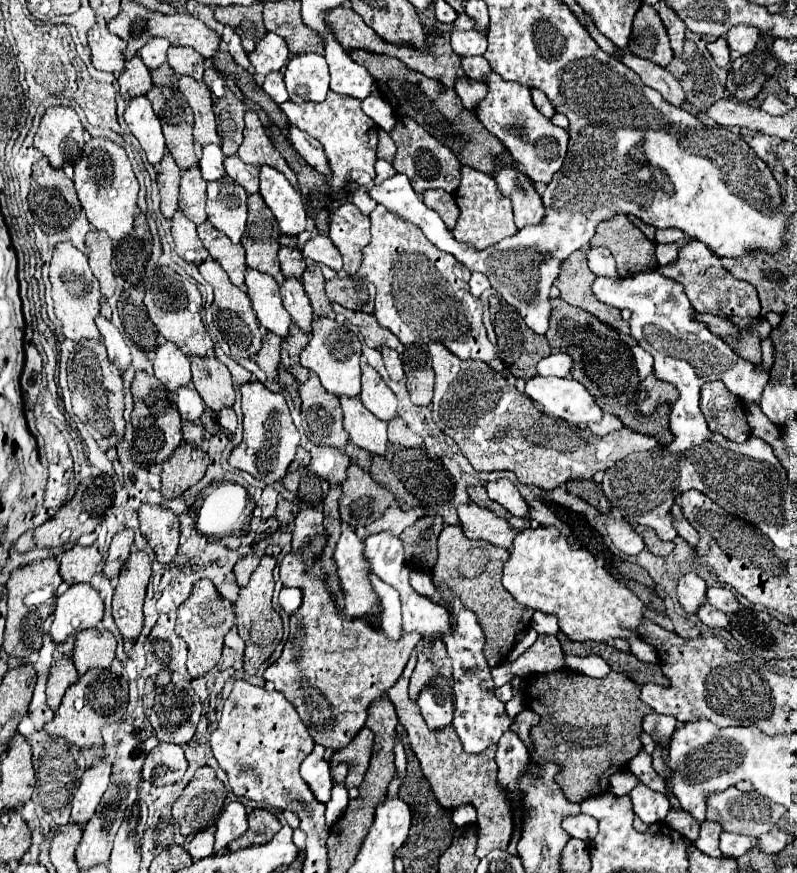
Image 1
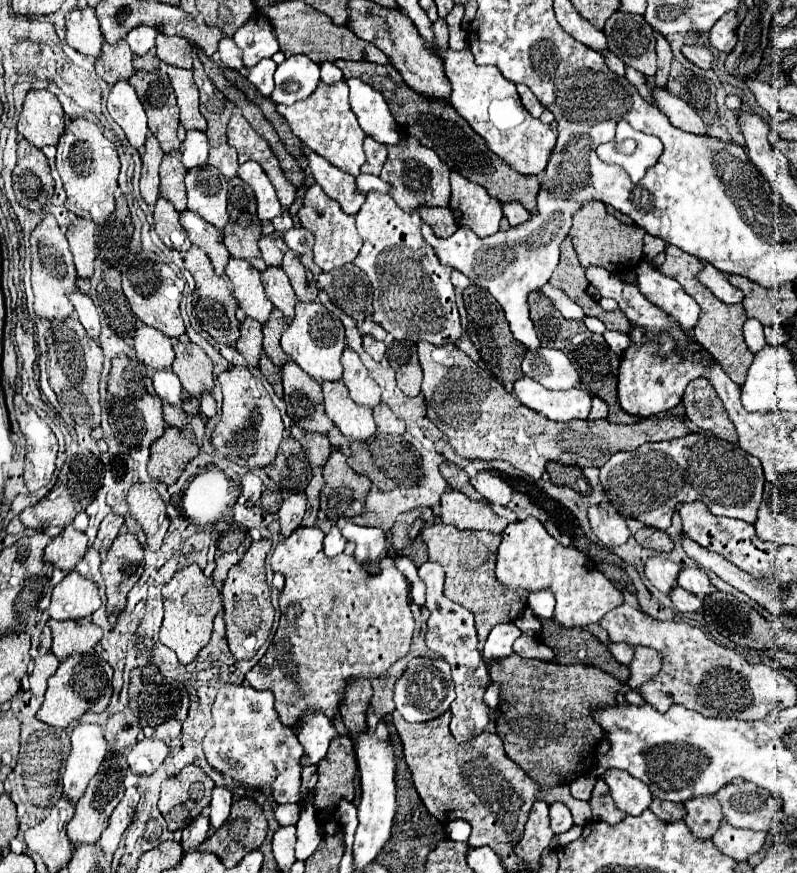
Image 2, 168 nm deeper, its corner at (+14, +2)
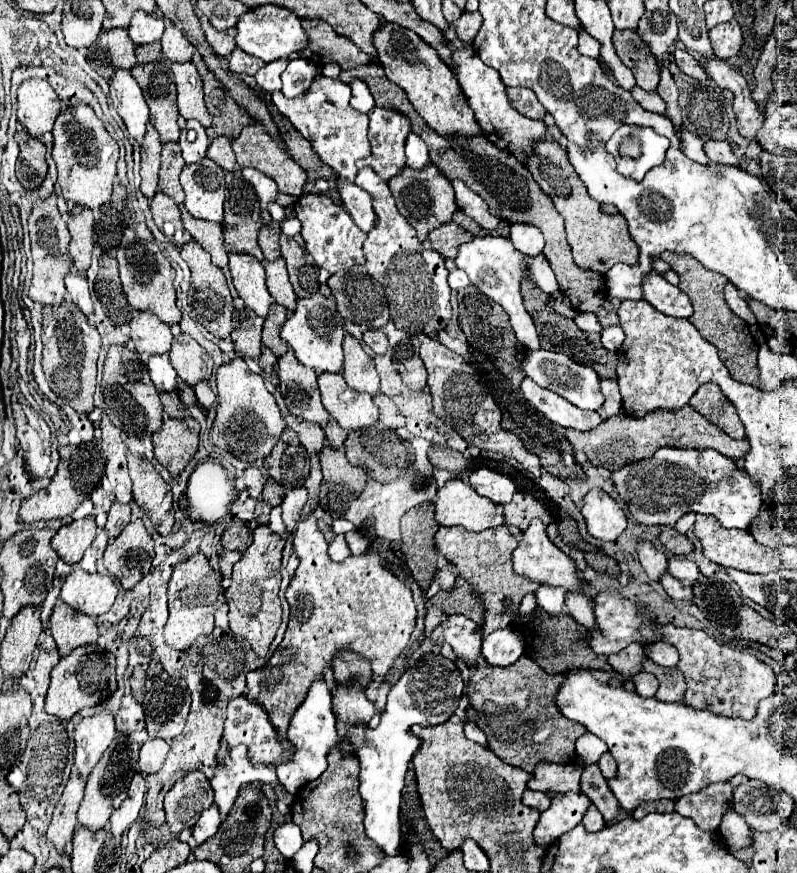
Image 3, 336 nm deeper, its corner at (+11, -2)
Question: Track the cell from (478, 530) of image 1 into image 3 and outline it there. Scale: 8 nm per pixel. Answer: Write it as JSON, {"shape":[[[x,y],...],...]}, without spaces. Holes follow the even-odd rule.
{"shape":[[[448,480],[438,490],[436,522],[440,526],[462,526],[482,532],[504,524],[504,516],[496,512],[496,504],[462,480]]]}

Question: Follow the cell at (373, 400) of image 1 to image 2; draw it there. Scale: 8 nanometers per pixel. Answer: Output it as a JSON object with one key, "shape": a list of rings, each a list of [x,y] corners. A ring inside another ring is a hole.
{"shape":[[[345,348],[341,356],[341,364],[343,364],[343,382],[349,388],[351,398],[357,404],[365,404],[371,408],[377,406],[381,402],[381,388],[371,378],[369,370],[363,366],[359,354],[351,348]]]}

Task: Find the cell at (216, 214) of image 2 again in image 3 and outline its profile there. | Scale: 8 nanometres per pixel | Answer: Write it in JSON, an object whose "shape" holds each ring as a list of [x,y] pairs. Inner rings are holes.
{"shape":[[[210,158],[190,164],[180,174],[186,192],[184,208],[194,216],[210,222],[224,222],[224,170]]]}

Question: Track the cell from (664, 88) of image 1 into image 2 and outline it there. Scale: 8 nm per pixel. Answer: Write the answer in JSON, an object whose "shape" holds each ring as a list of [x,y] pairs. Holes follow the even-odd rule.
{"shape":[[[653,86],[653,90],[655,90],[655,96],[657,96],[657,108],[667,114],[667,118],[671,120],[673,126],[677,126],[685,132],[697,134],[697,136],[707,134],[703,120],[699,118],[697,112],[693,112],[691,106],[687,106],[681,98],[675,98],[669,90],[655,88],[655,86]]]}

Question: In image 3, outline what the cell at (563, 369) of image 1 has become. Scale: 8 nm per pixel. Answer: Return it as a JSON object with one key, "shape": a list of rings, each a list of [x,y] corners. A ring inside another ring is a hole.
{"shape":[[[532,350],[528,356],[522,360],[522,370],[526,372],[528,378],[532,378],[538,386],[552,390],[554,394],[566,398],[578,408],[586,410],[600,410],[604,398],[600,394],[600,378],[596,372],[592,372],[590,366],[582,366],[562,352],[548,352],[548,350]]]}

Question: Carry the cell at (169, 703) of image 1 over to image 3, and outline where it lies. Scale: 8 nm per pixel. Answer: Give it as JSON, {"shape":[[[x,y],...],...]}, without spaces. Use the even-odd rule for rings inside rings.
{"shape":[[[150,662],[150,664],[146,664],[146,692],[142,696],[142,690],[140,690],[140,696],[136,696],[136,700],[144,708],[146,730],[148,730],[150,738],[162,738],[162,740],[170,742],[172,738],[176,738],[182,732],[188,710],[190,710],[190,690],[188,690],[184,678],[170,676],[160,662]]]}

